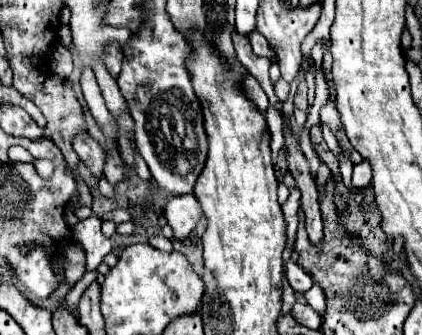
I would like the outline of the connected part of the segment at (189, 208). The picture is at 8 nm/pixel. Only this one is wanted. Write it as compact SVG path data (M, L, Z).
M191 191L187 195L175 195L165 207L165 217L175 231L175 237L183 239L199 223L199 219L203 217L203 209L199 207L199 199L195 199L195 193Z

